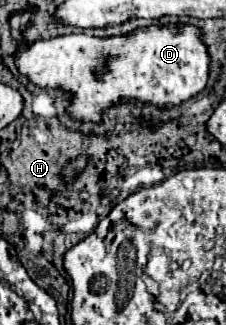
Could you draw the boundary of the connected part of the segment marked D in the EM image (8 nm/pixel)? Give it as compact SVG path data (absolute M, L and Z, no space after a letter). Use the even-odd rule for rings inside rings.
M164 26L164 28L144 28L136 30L130 36L118 36L118 38L94 38L86 34L70 34L60 36L52 40L34 42L30 48L16 52L16 66L20 74L26 74L34 84L42 88L54 88L62 86L74 94L74 100L70 102L70 114L80 120L92 120L100 122L100 112L108 108L110 104L116 104L120 98L142 102L152 102L154 106L176 106L192 96L196 96L200 90L204 90L208 80L208 66L210 56L206 52L206 46L200 40L200 30L194 26ZM104 58L108 60L108 72L100 78L94 74L94 70L102 64Z

